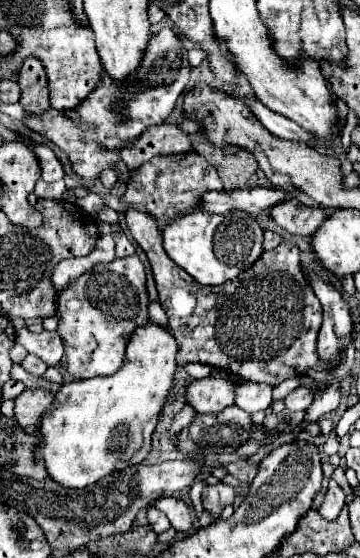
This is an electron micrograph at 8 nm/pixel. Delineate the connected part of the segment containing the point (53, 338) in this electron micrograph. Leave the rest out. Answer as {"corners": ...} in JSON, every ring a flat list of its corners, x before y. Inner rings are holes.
{"corners":[[26,326,16,332,16,342,22,344,30,354,42,358,48,366,56,366,64,356,64,342,58,332,30,332]]}

